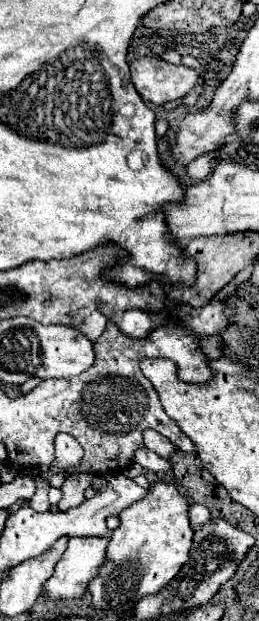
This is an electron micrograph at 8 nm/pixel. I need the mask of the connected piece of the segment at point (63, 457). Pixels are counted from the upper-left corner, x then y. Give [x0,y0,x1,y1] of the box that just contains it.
[52,435,82,475]

